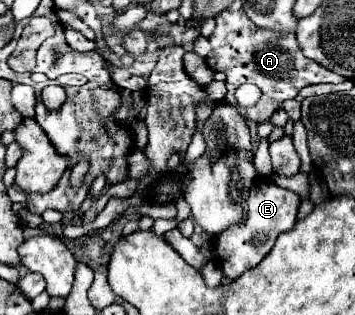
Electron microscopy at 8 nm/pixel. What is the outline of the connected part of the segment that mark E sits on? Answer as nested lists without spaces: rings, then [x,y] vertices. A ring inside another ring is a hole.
[[[255,179],[251,185],[249,197],[247,197],[247,213],[241,223],[229,225],[225,231],[221,231],[217,237],[211,239],[211,245],[215,249],[215,259],[223,271],[223,275],[231,281],[239,279],[245,271],[257,267],[261,259],[271,251],[275,239],[279,233],[291,229],[297,221],[297,211],[299,211],[299,195],[291,193],[289,189],[283,189],[271,179]]]

